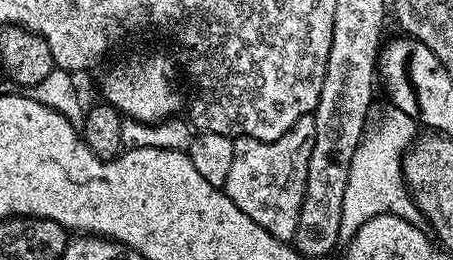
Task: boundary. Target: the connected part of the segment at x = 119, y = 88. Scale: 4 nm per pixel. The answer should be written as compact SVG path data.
M152 54L149 58L132 58L112 66L100 78L103 101L108 102L128 118L144 122L163 122L171 119L176 109L181 109L182 98L176 91L176 74L172 62L164 54Z

